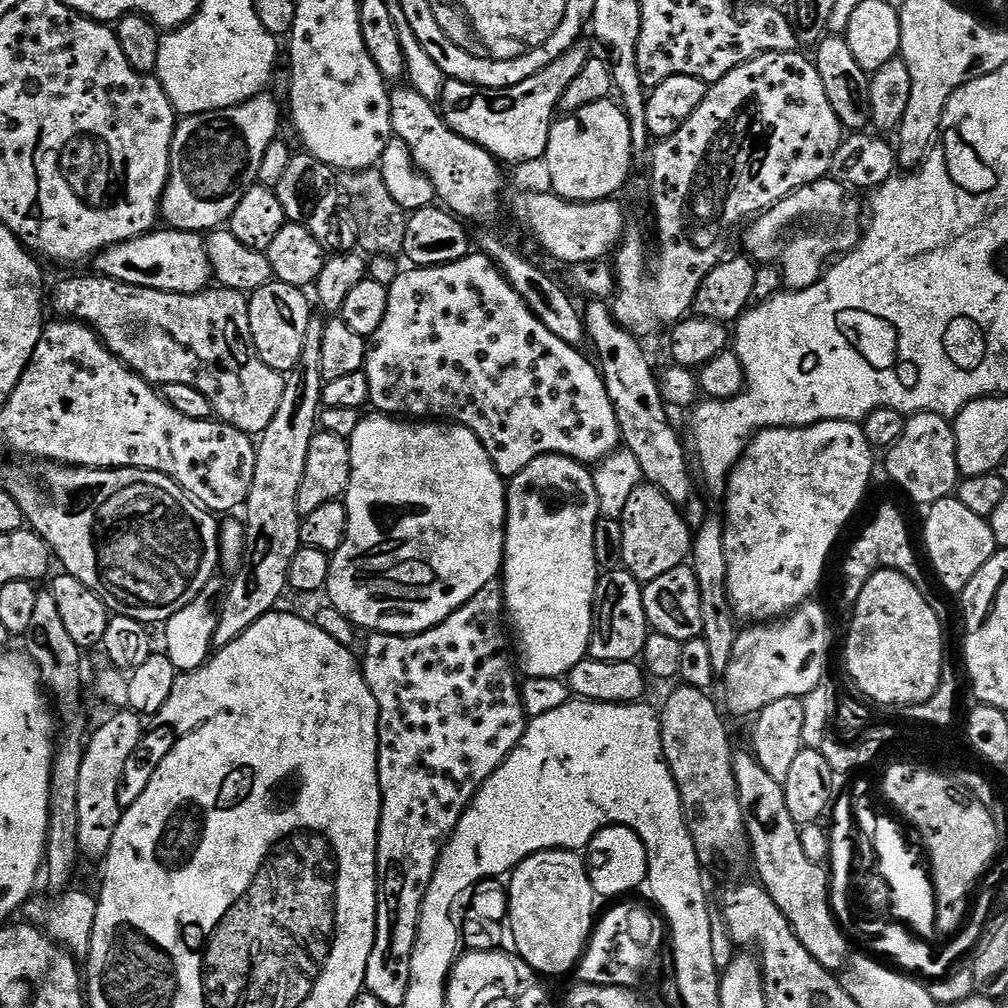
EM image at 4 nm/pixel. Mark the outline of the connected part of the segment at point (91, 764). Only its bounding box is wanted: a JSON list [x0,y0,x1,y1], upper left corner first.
[78,710,144,862]

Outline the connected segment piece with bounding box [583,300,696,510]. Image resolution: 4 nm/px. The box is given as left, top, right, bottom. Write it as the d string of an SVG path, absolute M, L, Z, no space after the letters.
M592 300L589 305L588 312L586 308L583 313L584 331L590 344L592 340L596 347L595 359L616 411L623 447L632 452L634 458L638 458L640 475L647 483L660 488L662 494L666 494L666 498L670 498L670 502L674 502L677 508L687 509L687 504L696 496L696 484L688 469L684 444L668 417L669 409L660 393L657 373L652 373L652 364L640 345L643 343L616 321L611 307L605 301Z

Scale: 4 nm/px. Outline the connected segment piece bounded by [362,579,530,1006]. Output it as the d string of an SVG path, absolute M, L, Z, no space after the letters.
M499 579L492 580L470 602L466 602L450 618L446 618L438 626L428 632L420 632L416 636L385 636L372 634L367 637L368 645L362 652L362 667L364 677L378 702L380 711L380 749L378 750L378 778L380 779L380 837L376 847L376 933L374 934L374 950L370 950L370 962L366 962L366 978L364 987L374 998L382 998L390 1006L403 1005L406 990L410 986L410 958L416 945L416 931L420 925L422 902L426 898L426 890L436 873L440 854L447 846L448 840L454 834L462 814L476 796L476 791L504 765L504 759L520 744L530 720L524 710L520 697L521 685L516 684L514 656L508 653L510 636L506 631L506 609L504 606L504 589Z

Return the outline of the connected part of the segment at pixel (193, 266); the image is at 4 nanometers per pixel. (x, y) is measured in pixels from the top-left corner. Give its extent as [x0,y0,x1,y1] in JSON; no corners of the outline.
[95,228,214,294]

